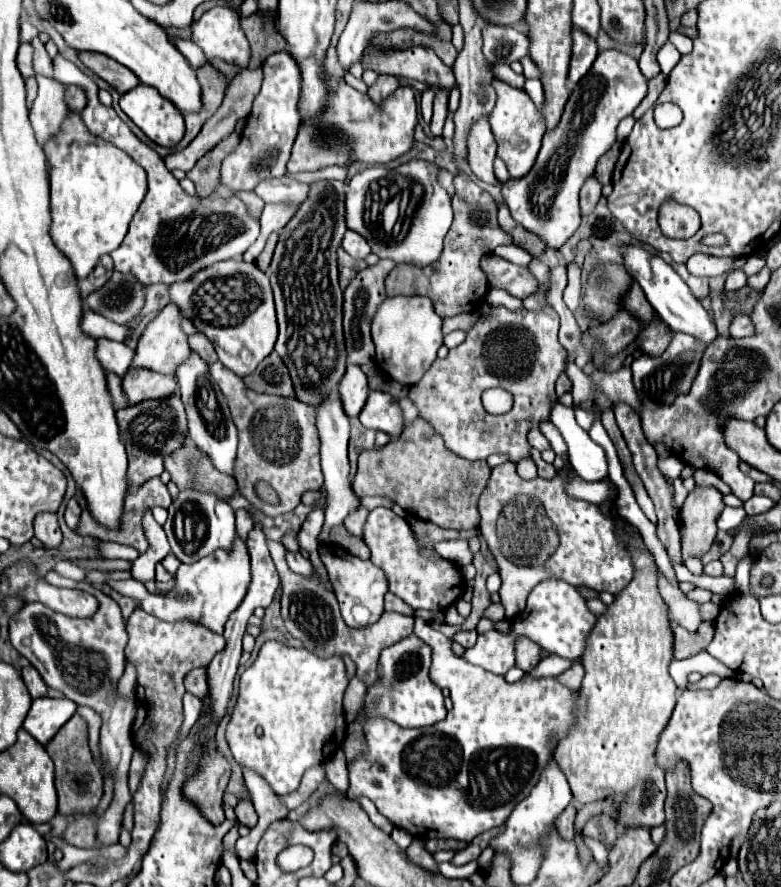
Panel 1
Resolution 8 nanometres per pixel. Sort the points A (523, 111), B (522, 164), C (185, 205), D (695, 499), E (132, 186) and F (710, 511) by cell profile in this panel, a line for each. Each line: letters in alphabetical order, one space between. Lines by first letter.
A B
C
D F
E

